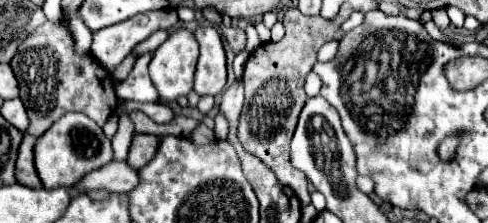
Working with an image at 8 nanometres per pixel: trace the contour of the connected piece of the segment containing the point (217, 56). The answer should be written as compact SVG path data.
M211 25L197 27L193 35L201 49L193 89L199 95L219 95L227 83L225 51L223 51L221 37Z

